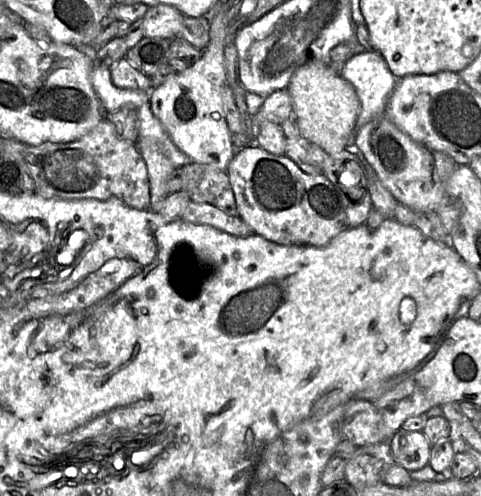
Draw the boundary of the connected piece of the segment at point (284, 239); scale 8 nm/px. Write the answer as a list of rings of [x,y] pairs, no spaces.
[[[251,144],[243,149],[239,149],[236,151],[227,167],[226,173],[228,175],[235,196],[238,216],[251,227],[254,234],[262,236],[271,242],[281,245],[310,245],[315,247],[323,247],[343,230],[349,228],[346,225],[346,214],[340,195],[334,185],[323,174],[309,174],[304,172],[297,166],[297,164],[295,164],[290,158],[285,155],[270,154],[259,146]]]

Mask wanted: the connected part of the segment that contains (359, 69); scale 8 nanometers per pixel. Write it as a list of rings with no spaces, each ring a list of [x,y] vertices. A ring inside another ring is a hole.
[[[367,50],[354,54],[347,60],[341,76],[354,86],[360,101],[360,113],[352,131],[348,147],[355,150],[355,140],[359,130],[369,121],[385,113],[386,103],[398,79],[392,74],[381,54]]]

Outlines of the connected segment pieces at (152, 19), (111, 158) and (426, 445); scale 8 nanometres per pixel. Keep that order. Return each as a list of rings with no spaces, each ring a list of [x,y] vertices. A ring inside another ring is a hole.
[[[166,4],[150,6],[142,17],[144,37],[175,38],[182,26],[184,15]]]
[[[102,119],[84,136],[66,143],[27,144],[24,161],[35,182],[35,193],[64,200],[116,198],[138,210],[150,209],[147,166],[135,143],[119,136],[112,122]]]
[[[400,429],[387,442],[392,448],[395,463],[409,472],[420,470],[429,464],[432,445],[423,431]]]

